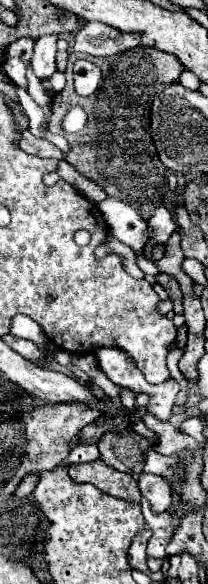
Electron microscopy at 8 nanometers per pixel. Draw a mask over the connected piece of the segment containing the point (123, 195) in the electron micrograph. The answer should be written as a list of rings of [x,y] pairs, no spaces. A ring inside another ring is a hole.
[[[144,45],[124,51],[120,55],[112,55],[112,57],[90,57],[82,53],[70,53],[70,61],[66,69],[66,87],[52,99],[52,115],[48,121],[48,129],[52,133],[62,135],[70,143],[70,153],[66,153],[64,157],[66,163],[74,165],[74,169],[80,175],[100,185],[108,197],[120,197],[120,201],[128,201],[128,205],[136,205],[144,221],[148,221],[154,209],[162,205],[162,195],[166,187],[166,167],[158,159],[156,147],[150,137],[150,107],[152,107],[154,97],[160,95],[166,85],[176,83],[182,71],[184,67],[180,65],[176,57],[172,57],[170,53],[162,53],[154,47],[144,47]],[[78,59],[92,61],[94,65],[100,67],[100,71],[116,71],[112,75],[116,85],[114,81],[104,87],[98,85],[98,89],[92,95],[80,97],[74,91],[74,81],[72,81],[72,65]],[[76,105],[82,107],[88,115],[86,127],[78,133],[66,133],[62,129],[62,119],[68,113],[68,109]],[[74,135],[82,135],[84,139],[88,139],[88,145],[84,145],[84,149],[76,153],[72,149]]]

